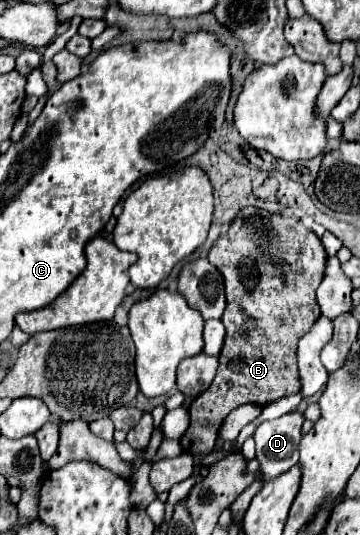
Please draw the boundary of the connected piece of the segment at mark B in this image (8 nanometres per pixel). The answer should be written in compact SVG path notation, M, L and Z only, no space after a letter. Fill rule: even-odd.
M247 207L233 221L227 235L223 235L207 259L219 267L225 281L225 297L227 307L221 317L225 327L225 343L219 353L219 369L209 385L199 397L195 397L189 405L191 425L179 439L185 453L201 453L207 455L215 447L215 439L223 419L243 403L265 405L277 401L285 395L299 393L299 369L297 369L297 343L299 339L313 327L313 323L321 317L319 305L315 303L315 287L319 287L319 279L323 279L327 253L323 249L321 239L309 231L299 219L283 219L273 213Z

